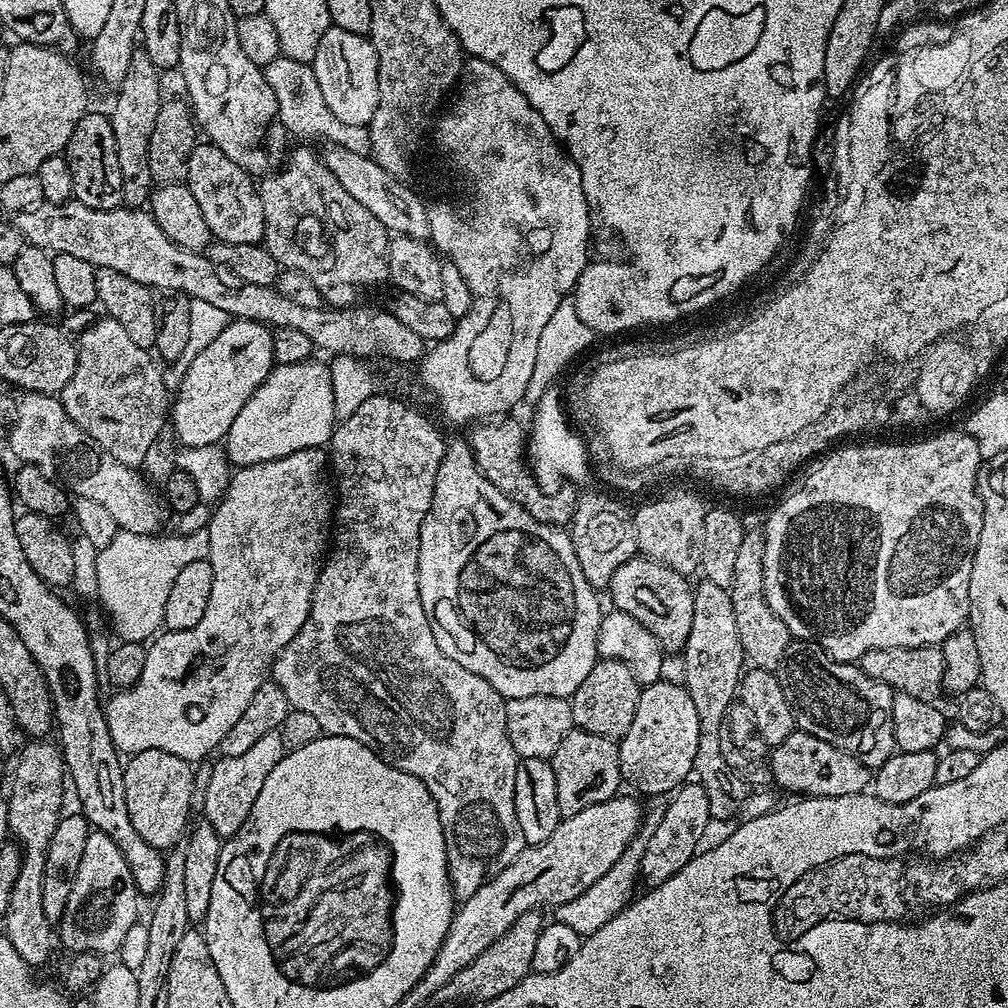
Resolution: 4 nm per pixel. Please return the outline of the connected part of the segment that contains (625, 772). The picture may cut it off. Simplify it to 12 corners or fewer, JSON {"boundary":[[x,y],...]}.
{"boundary":[[683,683],[641,687],[618,742],[620,775],[672,794],[698,761]]}

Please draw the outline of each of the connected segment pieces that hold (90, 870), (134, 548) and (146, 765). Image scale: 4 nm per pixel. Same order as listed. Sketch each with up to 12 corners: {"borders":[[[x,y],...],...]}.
{"borders":[[[89,831],[58,944],[119,953],[142,893],[122,850]],[[121,529],[98,551],[96,598],[116,638],[163,627],[179,573],[208,558],[190,535]],[[166,750],[124,764],[130,822],[147,844],[181,843],[193,765]]]}

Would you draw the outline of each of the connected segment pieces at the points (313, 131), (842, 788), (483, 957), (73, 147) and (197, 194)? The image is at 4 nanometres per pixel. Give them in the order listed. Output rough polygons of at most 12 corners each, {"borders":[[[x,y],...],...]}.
{"borders":[[[311,64],[263,65],[285,133],[367,153],[370,132],[336,118]],[[799,730],[770,752],[775,787],[859,796],[873,773]],[[522,914],[498,942],[440,987],[439,999],[483,1002],[532,972],[546,923]],[[89,110],[62,153],[75,203],[124,204],[114,126]],[[211,142],[187,186],[222,244],[264,238],[255,179]]]}

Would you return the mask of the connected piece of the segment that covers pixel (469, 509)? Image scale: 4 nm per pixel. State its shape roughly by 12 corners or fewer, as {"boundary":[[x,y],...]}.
{"boundary":[[447,445],[422,606],[505,701],[571,698],[602,607],[563,527]]}

